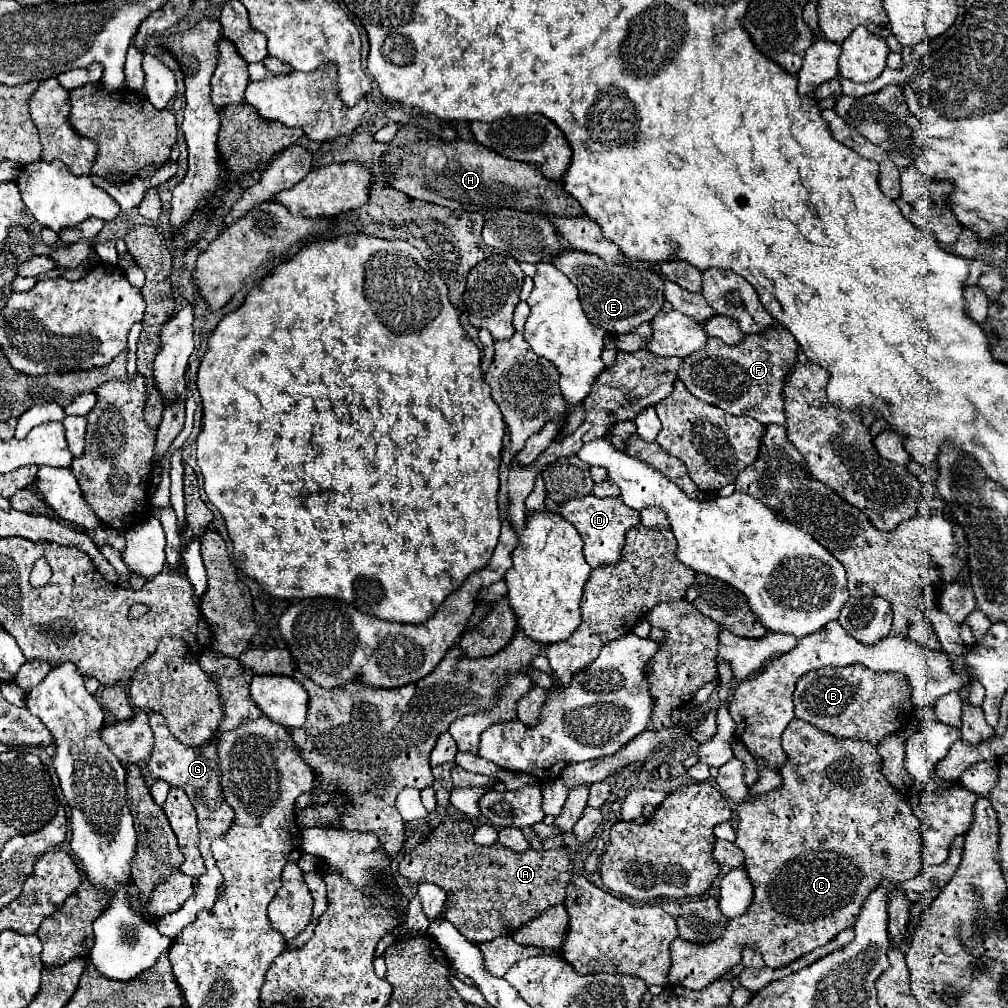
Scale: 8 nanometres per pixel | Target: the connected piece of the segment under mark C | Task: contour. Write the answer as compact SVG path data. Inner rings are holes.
M794 718L788 728L782 734L782 750L786 752L788 760L786 764L780 768L780 776L782 776L782 786L774 792L766 792L766 794L758 794L754 796L754 800L748 800L746 804L738 804L736 808L736 816L738 816L738 830L736 830L736 846L744 852L746 856L746 870L750 876L750 882L754 886L754 900L750 904L750 908L746 910L746 914L730 920L722 932L722 936L718 940L714 940L714 944L690 944L688 940L676 938L670 944L670 952L672 952L672 968L668 972L668 980L670 984L680 984L692 990L702 990L708 984L712 984L714 980L726 976L736 964L740 964L742 958L742 948L750 946L756 952L762 954L766 966L770 968L782 968L790 962L794 962L796 958L812 952L818 946L824 946L828 940L832 940L836 934L840 934L846 928L852 928L856 922L856 914L860 914L860 908L866 900L866 896L870 892L874 892L874 888L882 882L882 880L890 880L894 884L900 884L904 880L916 878L920 876L924 864L922 864L921 856L921 836L919 832L920 822L912 812L910 812L910 802L906 800L904 794L900 794L882 774L880 774L880 754L876 750L874 744L864 742L864 740L850 740L850 738L834 738L814 726L810 726L804 720Z

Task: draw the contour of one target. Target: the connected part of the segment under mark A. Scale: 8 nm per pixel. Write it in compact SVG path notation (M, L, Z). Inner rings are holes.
M452 764L432 768L434 790L438 800L440 818L434 830L408 852L398 864L398 874L408 882L434 882L448 894L446 918L456 930L474 944L494 940L498 936L512 936L522 924L534 920L548 906L562 904L566 898L566 884L574 876L574 850L558 846L556 850L538 852L528 848L514 852L500 842L492 846L480 846L472 840L474 824L468 818L458 818L450 804Z

